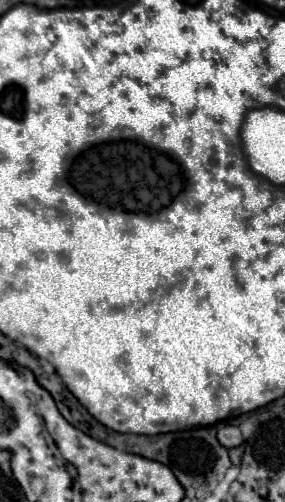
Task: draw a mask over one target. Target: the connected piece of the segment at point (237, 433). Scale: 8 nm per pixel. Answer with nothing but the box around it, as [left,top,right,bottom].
[217,424,243,448]

